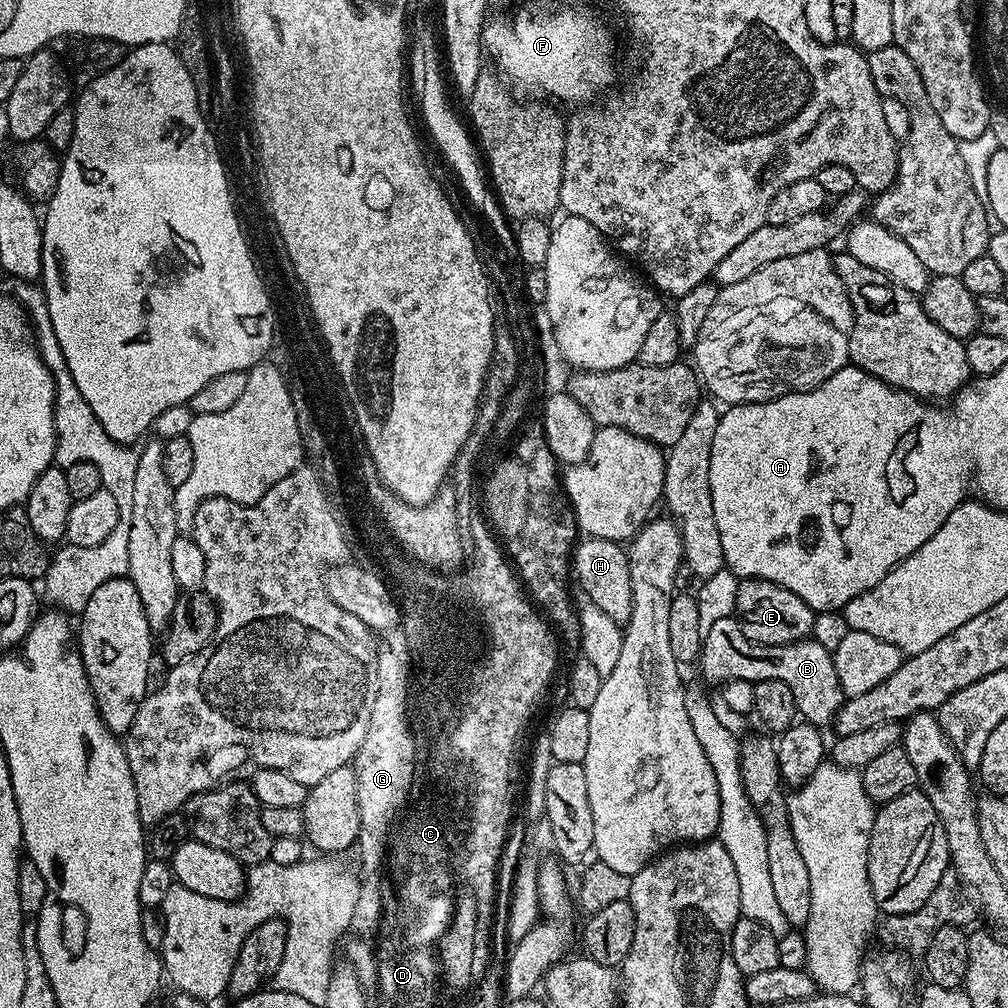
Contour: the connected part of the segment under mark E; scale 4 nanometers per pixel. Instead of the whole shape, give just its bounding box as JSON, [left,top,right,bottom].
[735,578,818,645]

